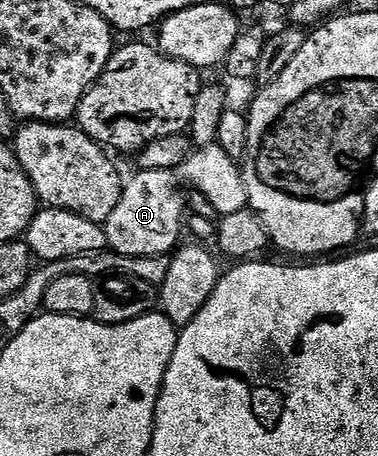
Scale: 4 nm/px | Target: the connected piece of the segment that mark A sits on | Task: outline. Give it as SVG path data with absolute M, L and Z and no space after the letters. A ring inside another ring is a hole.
M220 145L210 147L202 147L193 150L189 154L188 159L181 167L175 171L141 171L135 172L136 176L125 182L124 192L118 201L118 205L114 208L114 213L110 213L110 217L102 225L106 237L108 238L108 247L116 251L119 255L129 255L130 257L150 257L151 255L168 255L181 242L180 231L182 235L182 216L186 211L186 199L180 195L180 183L189 183L189 188L201 191L214 205L214 209L218 209L221 215L229 215L230 213L238 213L248 207L248 198L246 197L246 189L244 188L244 179L240 175L240 167L220 148Z

